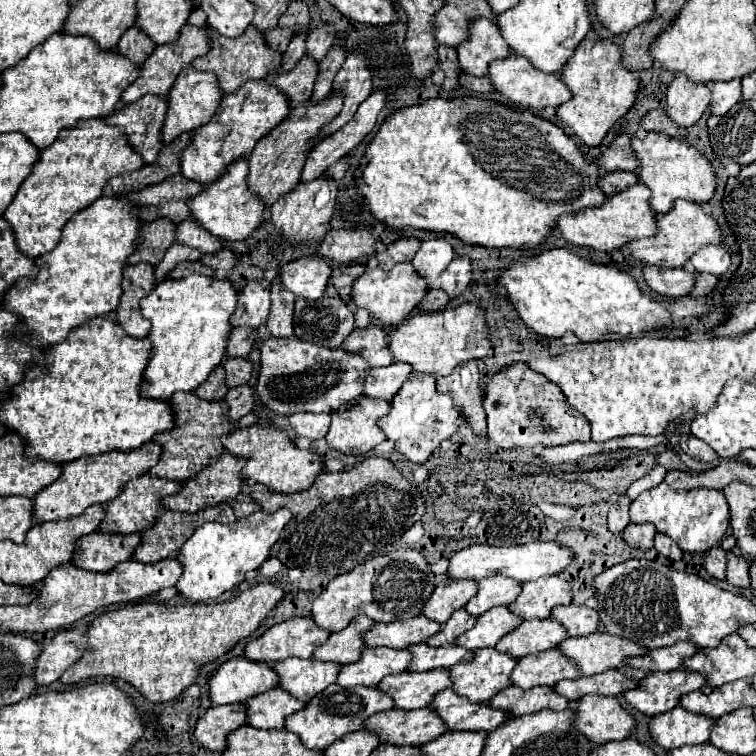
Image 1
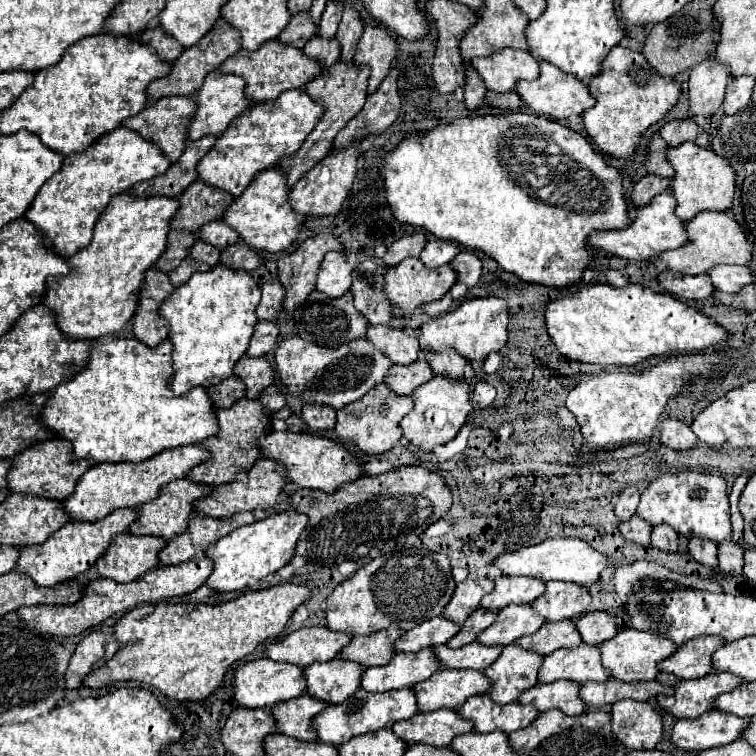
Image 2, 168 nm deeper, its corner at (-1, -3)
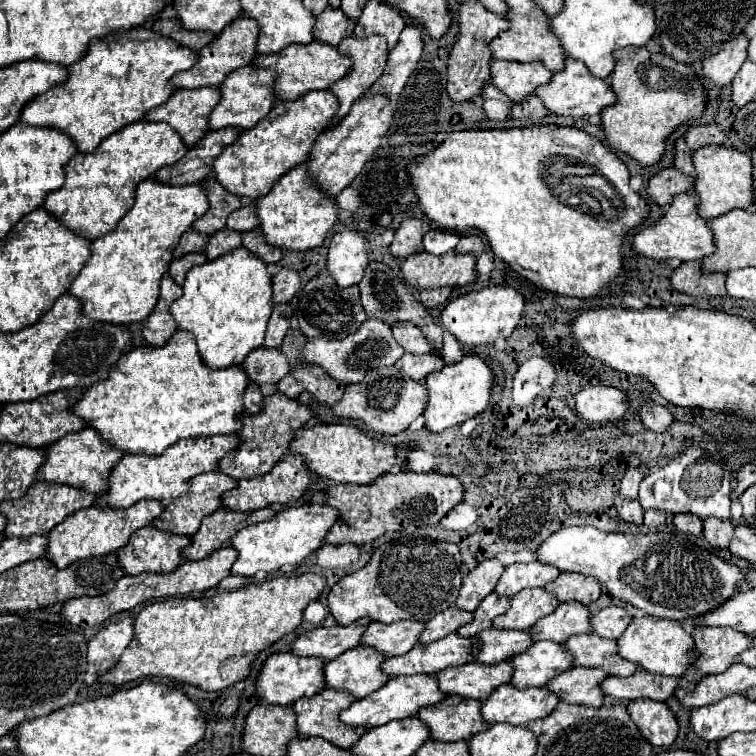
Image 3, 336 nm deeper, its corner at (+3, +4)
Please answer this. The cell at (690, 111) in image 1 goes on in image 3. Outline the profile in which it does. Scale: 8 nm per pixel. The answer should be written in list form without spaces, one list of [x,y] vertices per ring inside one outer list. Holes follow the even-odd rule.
[[[737,36],[735,40],[727,42],[721,52],[715,56],[703,60],[703,78],[711,80],[717,86],[729,86],[739,68],[743,66],[747,58],[747,40],[743,36]]]

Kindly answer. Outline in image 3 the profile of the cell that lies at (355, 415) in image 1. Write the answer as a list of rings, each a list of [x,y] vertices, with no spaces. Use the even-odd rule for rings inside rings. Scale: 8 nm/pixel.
[[[385,366],[371,370],[359,384],[349,384],[343,398],[331,410],[339,418],[365,422],[377,434],[395,436],[407,430],[407,426],[423,412],[423,400],[427,400],[423,382],[415,382],[403,376],[395,366]]]

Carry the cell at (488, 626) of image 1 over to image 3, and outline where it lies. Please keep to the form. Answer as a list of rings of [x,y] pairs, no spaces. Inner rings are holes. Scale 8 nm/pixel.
[[[527,588],[511,596],[511,606],[505,614],[493,618],[493,628],[499,630],[529,630],[537,620],[557,608],[555,596],[543,588]]]

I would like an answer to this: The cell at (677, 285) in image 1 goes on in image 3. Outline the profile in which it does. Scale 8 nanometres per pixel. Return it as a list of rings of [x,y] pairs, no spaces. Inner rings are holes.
[[[699,260],[695,262],[683,262],[677,270],[671,274],[671,284],[677,292],[689,294],[689,296],[725,296],[725,274],[711,272],[703,274],[699,270]]]

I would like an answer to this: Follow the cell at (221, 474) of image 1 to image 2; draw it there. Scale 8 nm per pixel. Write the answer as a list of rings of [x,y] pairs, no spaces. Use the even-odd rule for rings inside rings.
[[[261,457],[253,469],[247,473],[247,479],[227,483],[213,487],[213,493],[201,501],[195,503],[195,513],[207,515],[207,517],[229,517],[239,511],[255,511],[255,509],[273,509],[279,503],[279,495],[285,491],[289,479],[287,479],[287,467],[279,461]]]

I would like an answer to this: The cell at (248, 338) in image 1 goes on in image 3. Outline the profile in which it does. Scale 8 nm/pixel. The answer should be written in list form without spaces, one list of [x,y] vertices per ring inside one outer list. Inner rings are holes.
[[[275,304],[271,318],[267,322],[267,332],[265,332],[265,342],[263,348],[277,348],[283,340],[283,336],[289,330],[289,318],[293,316],[293,310],[289,304]]]

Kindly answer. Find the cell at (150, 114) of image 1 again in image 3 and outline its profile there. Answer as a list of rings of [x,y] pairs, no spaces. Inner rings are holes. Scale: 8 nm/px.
[[[195,88],[195,90],[175,90],[167,104],[149,110],[143,120],[165,122],[179,132],[187,148],[195,146],[199,138],[207,132],[207,116],[211,108],[219,102],[217,88]]]

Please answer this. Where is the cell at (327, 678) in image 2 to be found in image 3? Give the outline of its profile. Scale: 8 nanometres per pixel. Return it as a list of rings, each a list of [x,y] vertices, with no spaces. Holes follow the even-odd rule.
[[[355,646],[343,656],[325,662],[325,686],[349,692],[353,698],[369,696],[375,688],[381,688],[387,678],[379,672],[379,664],[385,660],[383,654],[367,646]]]

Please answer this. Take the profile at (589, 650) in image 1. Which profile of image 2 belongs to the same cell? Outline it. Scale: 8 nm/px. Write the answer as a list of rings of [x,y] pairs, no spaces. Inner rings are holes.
[[[623,627],[613,639],[605,641],[601,647],[603,667],[611,669],[613,677],[619,681],[653,681],[659,675],[657,663],[671,657],[677,651],[677,643],[663,639],[663,635],[651,635],[651,631],[635,631]]]

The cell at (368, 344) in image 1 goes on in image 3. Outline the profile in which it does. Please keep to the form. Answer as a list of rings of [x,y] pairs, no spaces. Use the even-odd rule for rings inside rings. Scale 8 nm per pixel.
[[[397,322],[391,326],[393,336],[397,340],[397,344],[409,352],[409,354],[431,354],[433,348],[429,346],[429,342],[425,340],[425,336],[419,332],[419,328],[411,322]]]

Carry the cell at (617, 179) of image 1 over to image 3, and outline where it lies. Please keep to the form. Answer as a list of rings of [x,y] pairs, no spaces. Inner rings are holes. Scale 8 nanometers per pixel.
[[[665,168],[649,178],[647,202],[665,206],[671,202],[671,196],[675,196],[679,192],[689,192],[691,184],[693,184],[691,176],[687,176],[675,168]]]

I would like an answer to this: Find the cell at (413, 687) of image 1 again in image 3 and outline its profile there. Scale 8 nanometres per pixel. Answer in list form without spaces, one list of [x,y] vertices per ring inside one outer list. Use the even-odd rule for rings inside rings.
[[[467,662],[463,666],[445,668],[435,676],[443,694],[457,694],[461,698],[483,700],[483,696],[489,696],[495,690],[495,686],[507,684],[507,680],[511,678],[511,666],[507,662]]]

